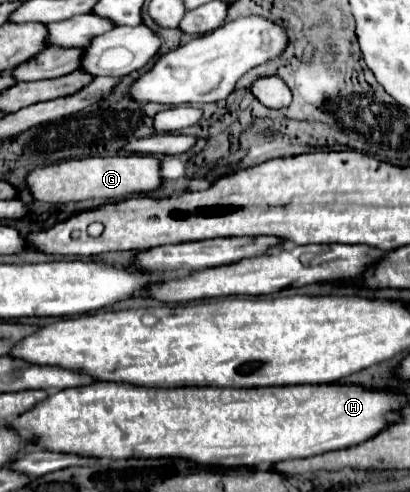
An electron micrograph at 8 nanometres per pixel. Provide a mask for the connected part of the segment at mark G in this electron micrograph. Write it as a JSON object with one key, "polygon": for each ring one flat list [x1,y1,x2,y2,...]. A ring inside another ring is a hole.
{"polygon":[[117,155,117,157,85,157,37,167,27,175,27,183,35,199,47,203,71,203,85,199,123,201,127,195,149,195,163,185,161,163,153,155]]}

